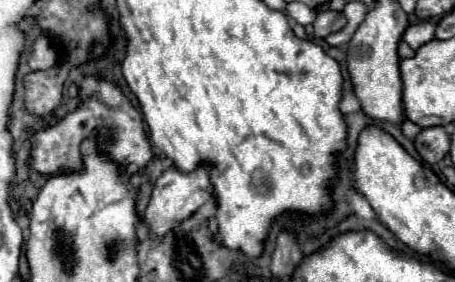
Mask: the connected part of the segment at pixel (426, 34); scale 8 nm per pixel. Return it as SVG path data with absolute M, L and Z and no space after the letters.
M423 20L410 25L404 32L402 39L413 49L419 49L423 44L435 38L437 24L431 20Z

